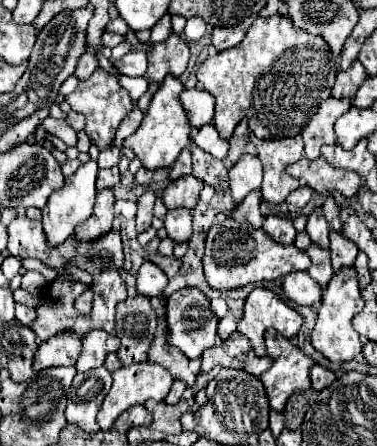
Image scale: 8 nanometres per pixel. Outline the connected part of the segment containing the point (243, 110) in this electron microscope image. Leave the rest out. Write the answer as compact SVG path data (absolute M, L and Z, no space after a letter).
M258 16L238 46L218 52L198 68L198 80L204 90L216 98L214 126L224 140L230 138L242 118L248 118L250 130L262 140L294 138L302 134L320 102L330 98L330 90L336 80L336 56L330 52L330 46L322 40L322 36L310 36L308 32L294 28L294 24L290 24L290 16Z

